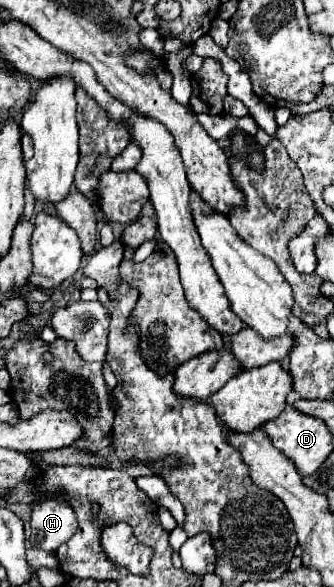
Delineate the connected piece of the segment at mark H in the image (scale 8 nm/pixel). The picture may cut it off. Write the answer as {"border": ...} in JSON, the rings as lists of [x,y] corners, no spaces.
{"border":[[[44,500],[32,506],[30,516],[30,544],[48,552],[56,552],[56,548],[68,542],[76,534],[78,522],[70,504],[58,500]]]}

